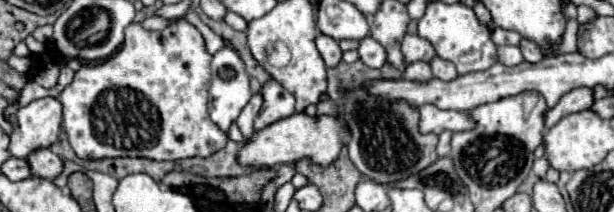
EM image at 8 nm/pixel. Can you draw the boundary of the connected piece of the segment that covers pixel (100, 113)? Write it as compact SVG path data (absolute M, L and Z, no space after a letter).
M184 18L174 20L160 32L146 30L146 28L142 28L142 24L130 24L126 28L126 38L124 38L120 50L116 54L112 54L112 58L106 58L102 62L82 64L82 68L74 74L72 84L66 86L58 96L58 100L64 106L64 124L62 126L64 126L64 132L68 134L70 146L74 148L76 156L82 160L100 160L100 158L118 158L118 156L140 156L140 158L150 158L150 160L184 160L184 158L192 158L192 156L206 158L206 156L218 152L220 148L224 148L228 142L228 136L208 118L208 110L206 110L208 88L210 88L210 60L212 60L212 56L204 48L202 34Z

